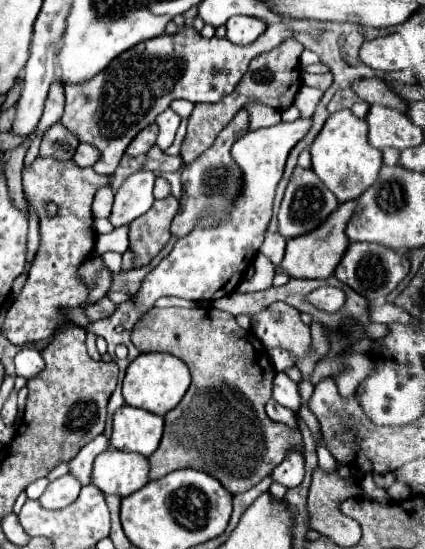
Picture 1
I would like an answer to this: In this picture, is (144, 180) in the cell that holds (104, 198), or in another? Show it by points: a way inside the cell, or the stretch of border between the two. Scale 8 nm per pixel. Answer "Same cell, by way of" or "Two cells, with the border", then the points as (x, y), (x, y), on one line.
Two cells, with the border (108, 218), (110, 216), (110, 213), (112, 212), (115, 193)

